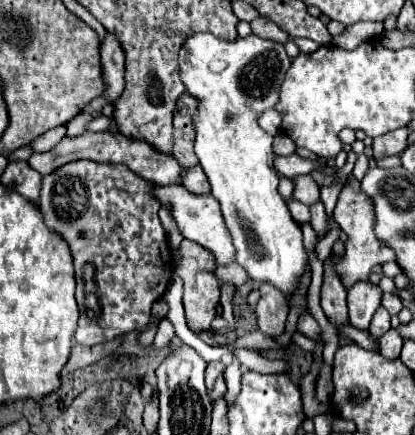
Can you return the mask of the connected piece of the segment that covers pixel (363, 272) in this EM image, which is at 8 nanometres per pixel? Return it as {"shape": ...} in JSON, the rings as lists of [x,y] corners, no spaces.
{"shape":[[[353,177],[349,179],[349,185],[341,191],[337,207],[333,211],[333,219],[347,233],[347,241],[345,241],[347,251],[343,257],[331,253],[329,259],[335,261],[333,271],[339,275],[345,289],[351,289],[359,281],[367,281],[369,273],[371,273],[371,265],[393,261],[393,251],[389,251],[385,247],[385,243],[377,243],[377,237],[373,235],[373,203],[369,203],[369,199],[365,199],[365,195],[361,195],[361,191],[357,191],[357,183],[359,181]]]}

